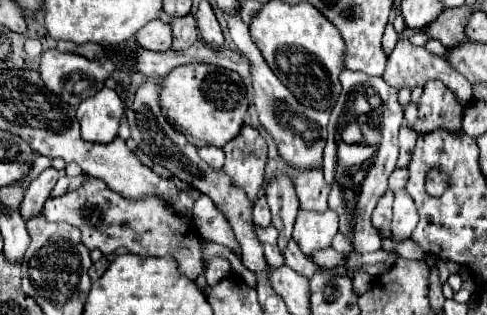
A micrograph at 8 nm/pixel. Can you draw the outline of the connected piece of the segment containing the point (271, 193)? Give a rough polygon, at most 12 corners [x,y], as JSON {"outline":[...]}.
{"outline":[[277,173],[267,181],[279,249],[291,239],[299,211],[293,181]]}

